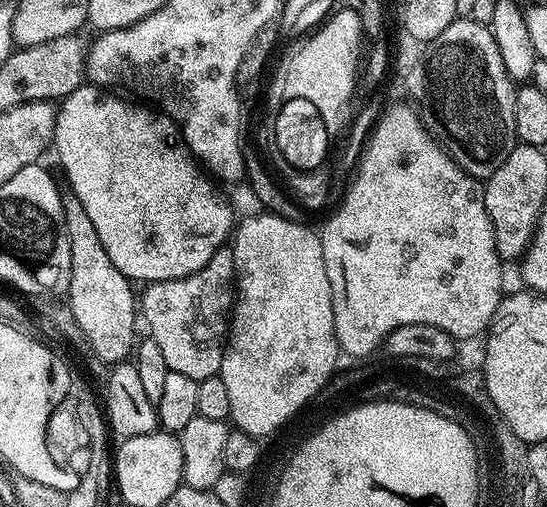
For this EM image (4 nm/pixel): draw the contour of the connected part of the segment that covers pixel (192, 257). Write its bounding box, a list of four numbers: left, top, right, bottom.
[53,84,233,284]

